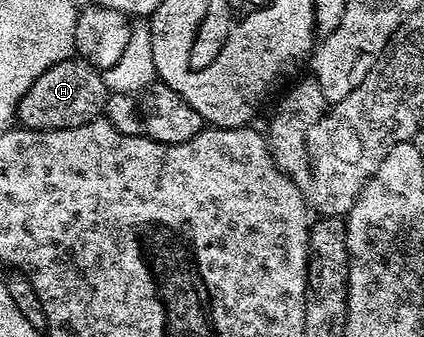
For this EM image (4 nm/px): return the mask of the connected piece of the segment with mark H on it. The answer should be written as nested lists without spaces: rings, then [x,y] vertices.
[[[78,56],[51,65],[18,102],[16,121],[28,130],[64,130],[94,122],[104,115],[109,91],[102,71]]]

